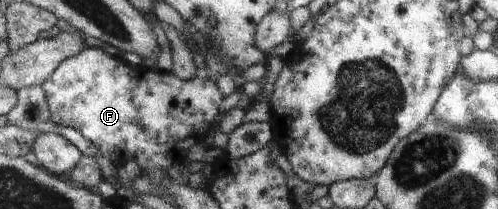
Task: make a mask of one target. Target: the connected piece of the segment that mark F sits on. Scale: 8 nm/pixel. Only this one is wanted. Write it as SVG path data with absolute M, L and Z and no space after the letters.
M88 47L78 56L62 62L43 85L43 90L54 124L69 126L81 132L94 146L98 146L100 154L109 158L114 166L120 167L134 160L142 171L148 172L152 168L168 170L172 166L183 165L187 161L188 150L202 142L212 130L214 120L221 118L220 104L225 98L208 73L181 80L171 71L154 72L146 70L144 66L135 67L95 47Z

